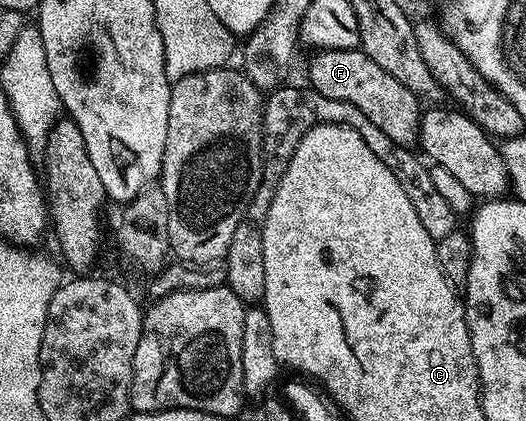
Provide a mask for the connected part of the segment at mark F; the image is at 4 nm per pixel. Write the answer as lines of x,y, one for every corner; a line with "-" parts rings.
360,48
323,49
312,54
309,61
309,81
313,92
331,99
335,103
343,102
363,111
367,119
393,139
397,145
409,147
417,141
417,127
421,124
422,102
414,93
407,91
399,79
387,75
375,59
371,59

